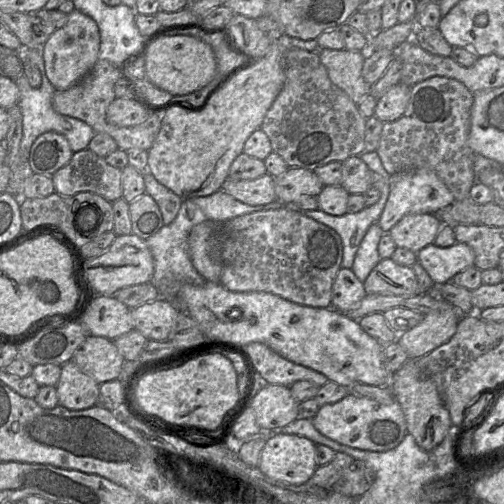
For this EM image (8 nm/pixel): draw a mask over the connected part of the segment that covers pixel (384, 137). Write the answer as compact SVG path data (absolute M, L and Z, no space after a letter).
M434 76L413 85L404 114L396 121L383 124L376 152L388 174L392 176L420 168L429 168L450 189L456 201L469 198L470 190L477 181L474 170L476 154L468 142L473 101L473 93L453 78Z

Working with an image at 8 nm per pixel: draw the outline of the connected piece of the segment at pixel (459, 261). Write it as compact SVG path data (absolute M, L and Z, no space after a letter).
M457 242L448 248L431 244L417 253L417 261L435 285L452 282L455 275L474 266L474 260L474 251L468 245Z

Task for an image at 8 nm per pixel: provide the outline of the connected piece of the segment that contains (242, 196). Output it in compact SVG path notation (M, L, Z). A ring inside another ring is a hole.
M268 173L254 180L232 181L227 178L221 190L250 206L265 205L277 200L275 178Z

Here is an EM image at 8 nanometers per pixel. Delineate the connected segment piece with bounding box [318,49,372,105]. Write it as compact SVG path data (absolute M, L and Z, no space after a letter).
M319 49L318 54L331 82L343 90L356 105L371 93L372 86L362 76L366 51Z

